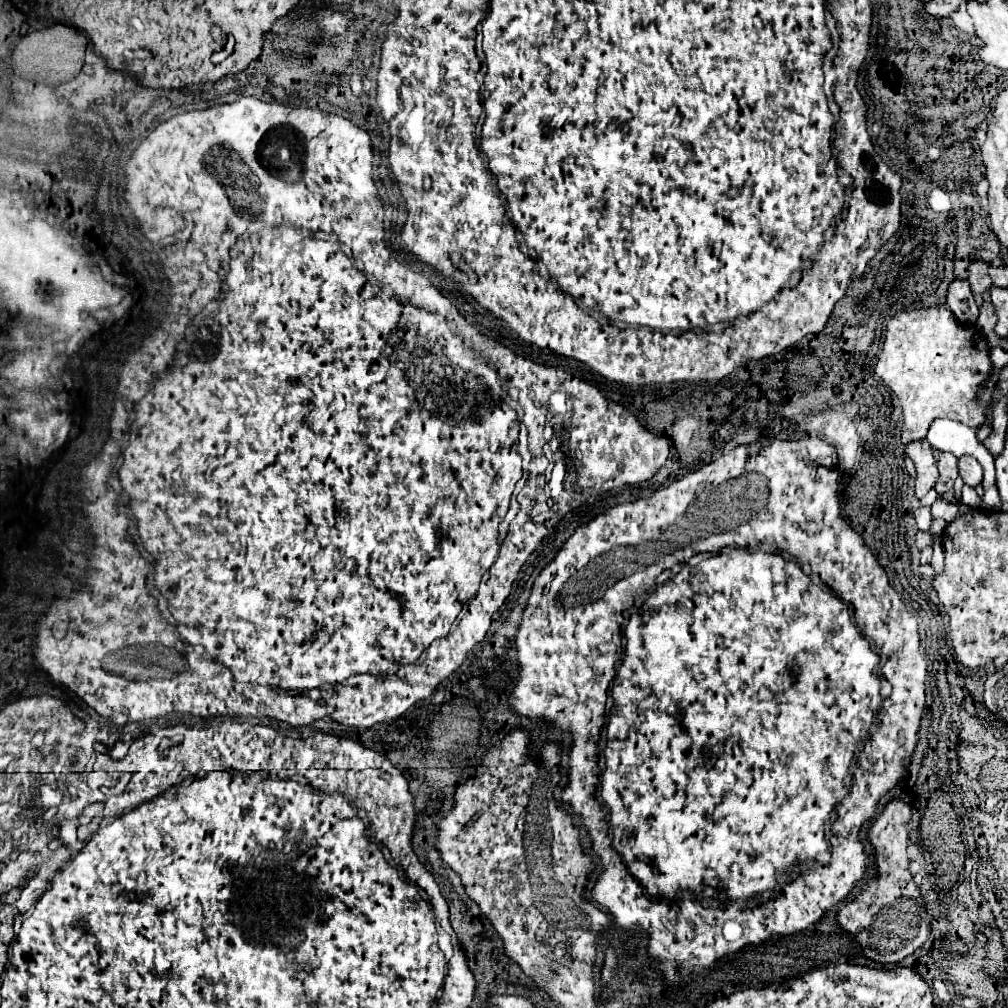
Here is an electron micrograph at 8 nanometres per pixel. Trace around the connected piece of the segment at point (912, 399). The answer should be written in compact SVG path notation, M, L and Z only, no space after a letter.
M947 306L905 310L889 320L885 346L875 372L889 384L903 406L903 444L923 440L935 418L951 418L965 426L985 422L985 408L977 406L977 390L991 374L985 338L953 318Z

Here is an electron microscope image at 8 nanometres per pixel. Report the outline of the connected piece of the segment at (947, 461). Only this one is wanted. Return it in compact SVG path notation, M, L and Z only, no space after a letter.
M943 452L937 466L939 466L939 480L935 484L935 490L937 490L937 494L945 494L947 490L953 488L953 482L959 476L957 458L953 458L953 454L949 454L949 452Z

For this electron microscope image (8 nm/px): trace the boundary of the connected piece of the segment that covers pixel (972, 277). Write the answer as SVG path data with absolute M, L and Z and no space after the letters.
M973 260L969 264L969 284L973 294L985 294L993 284L991 284L991 276L989 276L989 264L983 260Z

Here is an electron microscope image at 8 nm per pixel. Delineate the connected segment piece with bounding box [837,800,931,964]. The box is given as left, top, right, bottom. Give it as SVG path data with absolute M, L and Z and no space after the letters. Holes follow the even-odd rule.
M891 800L879 814L879 818L871 824L869 840L875 846L881 878L865 886L861 896L845 904L837 916L839 924L863 946L863 954L881 964L901 962L905 956L921 948L923 942L931 936L931 916L921 906L921 890L913 882L913 874L909 872L909 858L907 858L909 822L911 822L911 808L901 800ZM889 918L891 928L887 930Z

